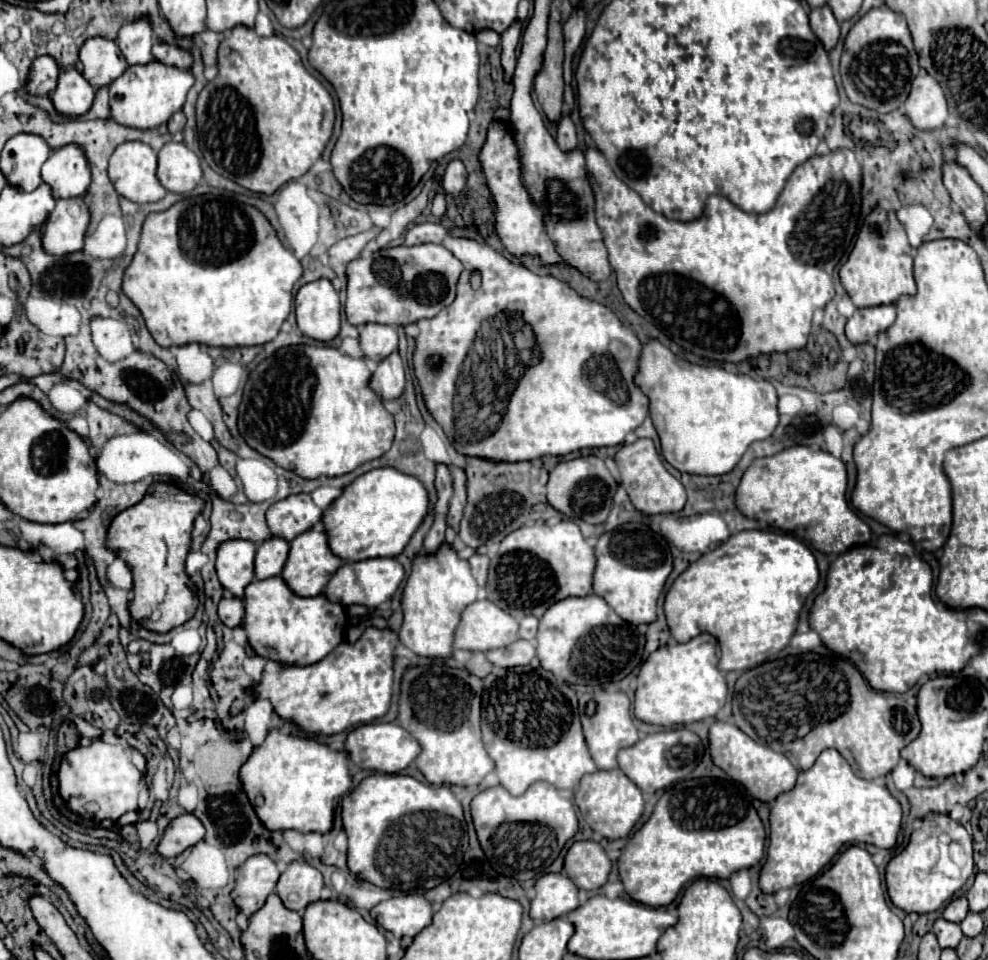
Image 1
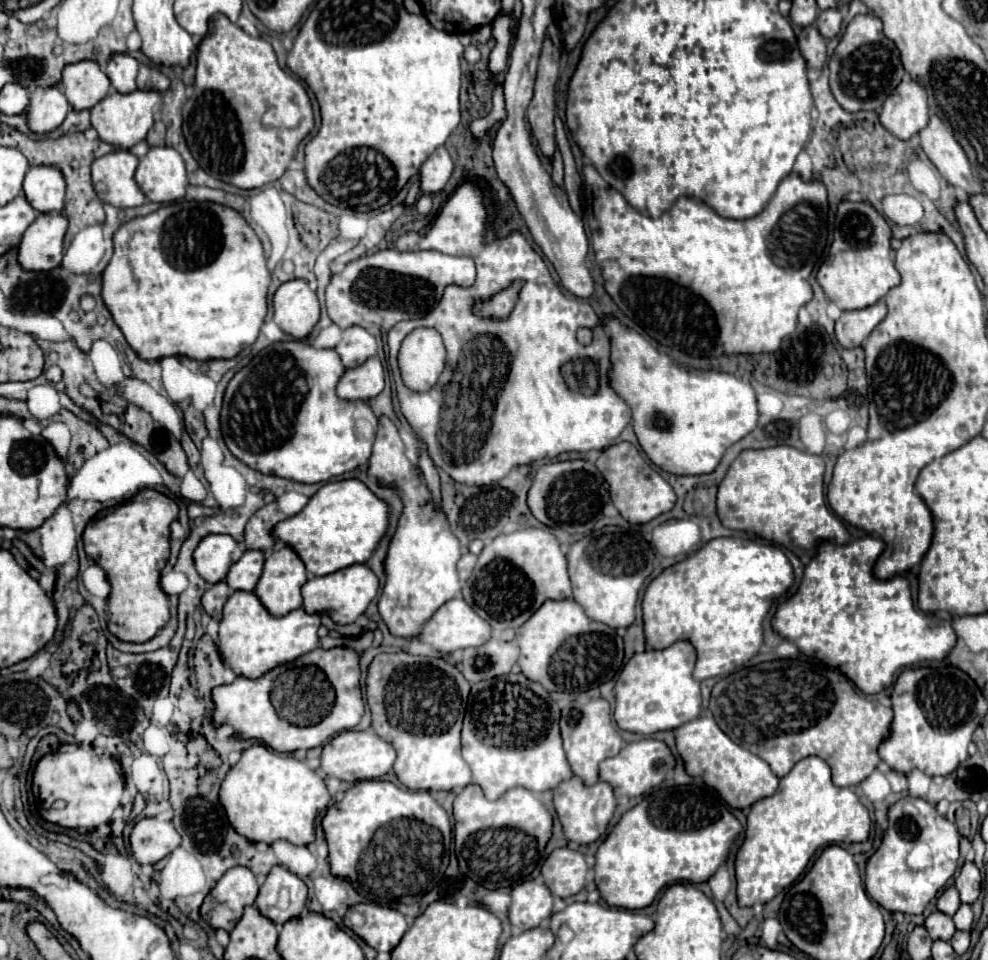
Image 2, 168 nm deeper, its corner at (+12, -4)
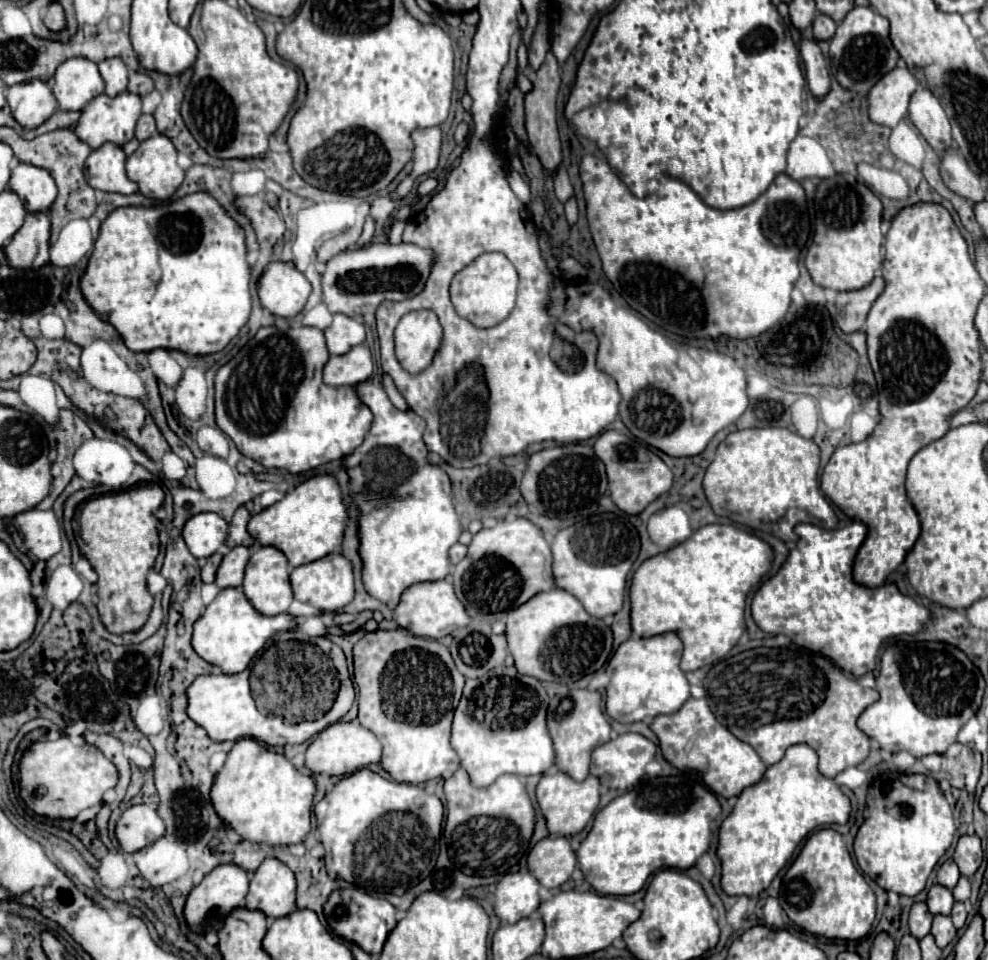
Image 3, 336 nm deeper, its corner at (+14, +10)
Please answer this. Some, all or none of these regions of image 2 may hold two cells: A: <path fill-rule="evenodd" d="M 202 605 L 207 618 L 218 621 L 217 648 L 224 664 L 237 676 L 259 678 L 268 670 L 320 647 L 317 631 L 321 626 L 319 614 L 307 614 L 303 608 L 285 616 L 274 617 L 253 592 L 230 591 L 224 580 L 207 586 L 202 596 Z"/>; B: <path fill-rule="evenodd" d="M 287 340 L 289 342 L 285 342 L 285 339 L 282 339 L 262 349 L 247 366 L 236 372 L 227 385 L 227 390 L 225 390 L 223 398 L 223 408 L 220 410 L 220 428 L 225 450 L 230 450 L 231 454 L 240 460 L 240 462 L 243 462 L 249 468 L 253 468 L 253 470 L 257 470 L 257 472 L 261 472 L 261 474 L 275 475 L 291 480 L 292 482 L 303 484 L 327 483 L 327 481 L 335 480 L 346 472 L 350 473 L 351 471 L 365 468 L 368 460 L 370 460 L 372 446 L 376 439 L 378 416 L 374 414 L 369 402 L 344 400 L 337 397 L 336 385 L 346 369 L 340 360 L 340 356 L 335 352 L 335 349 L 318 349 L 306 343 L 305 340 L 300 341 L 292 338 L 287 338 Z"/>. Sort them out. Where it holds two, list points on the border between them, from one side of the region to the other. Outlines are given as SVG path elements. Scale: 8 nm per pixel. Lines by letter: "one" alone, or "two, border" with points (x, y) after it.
A: two, border (231, 592), (224, 602), (219, 621)
B: one

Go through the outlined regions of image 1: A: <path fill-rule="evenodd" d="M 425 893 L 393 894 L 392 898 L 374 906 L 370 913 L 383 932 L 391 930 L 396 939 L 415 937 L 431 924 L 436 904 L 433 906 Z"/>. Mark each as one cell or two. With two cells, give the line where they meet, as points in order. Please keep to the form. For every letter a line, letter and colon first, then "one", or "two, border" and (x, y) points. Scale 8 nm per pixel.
A: one

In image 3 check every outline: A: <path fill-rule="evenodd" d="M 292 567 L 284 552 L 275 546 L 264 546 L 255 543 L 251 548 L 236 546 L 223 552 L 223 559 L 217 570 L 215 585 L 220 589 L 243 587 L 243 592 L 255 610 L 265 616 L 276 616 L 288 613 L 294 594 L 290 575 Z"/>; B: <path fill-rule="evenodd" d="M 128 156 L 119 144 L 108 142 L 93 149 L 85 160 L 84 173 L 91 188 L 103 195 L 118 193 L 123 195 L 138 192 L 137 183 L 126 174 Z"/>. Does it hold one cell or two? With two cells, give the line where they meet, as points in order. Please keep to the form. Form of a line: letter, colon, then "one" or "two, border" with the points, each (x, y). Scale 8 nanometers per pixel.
A: two, border (250, 548), (246, 567), (242, 585)
B: one

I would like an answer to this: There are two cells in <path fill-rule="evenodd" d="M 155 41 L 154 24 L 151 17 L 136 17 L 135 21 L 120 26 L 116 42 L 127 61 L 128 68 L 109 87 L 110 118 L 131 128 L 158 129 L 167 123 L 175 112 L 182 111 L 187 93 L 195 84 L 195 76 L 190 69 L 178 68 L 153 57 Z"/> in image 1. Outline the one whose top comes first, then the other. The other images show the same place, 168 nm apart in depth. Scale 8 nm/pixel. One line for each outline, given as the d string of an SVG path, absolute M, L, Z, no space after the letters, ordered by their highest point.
M146 14L120 26L116 38L128 66L147 64L147 61L152 60L154 41L154 24L151 23L151 17Z
M152 57L147 64L128 66L109 87L110 118L131 128L158 129L167 123L175 112L182 111L187 93L195 84L190 69L178 68Z

